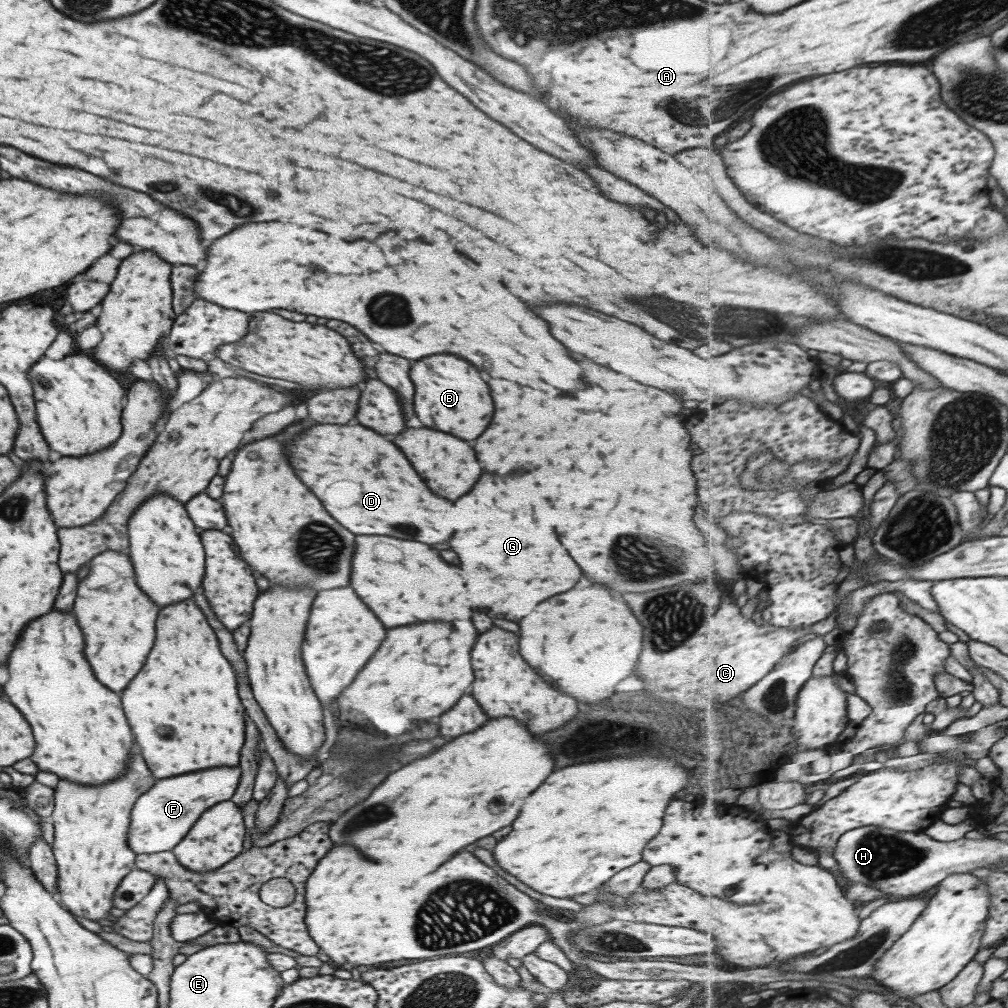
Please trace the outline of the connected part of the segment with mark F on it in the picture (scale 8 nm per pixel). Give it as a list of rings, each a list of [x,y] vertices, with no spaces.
[[[237,766],[208,768],[159,780],[149,792],[141,793],[133,804],[126,836],[128,847],[135,855],[171,851],[204,810],[233,796],[239,779],[240,768]]]

